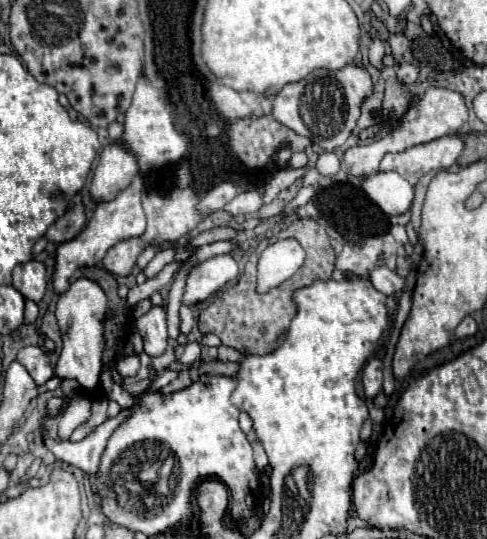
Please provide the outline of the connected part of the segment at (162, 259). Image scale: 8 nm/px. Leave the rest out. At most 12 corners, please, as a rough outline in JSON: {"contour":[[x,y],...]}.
{"contour":[[180,243],[158,249],[154,259],[144,269],[152,279],[164,265],[172,263]]}

